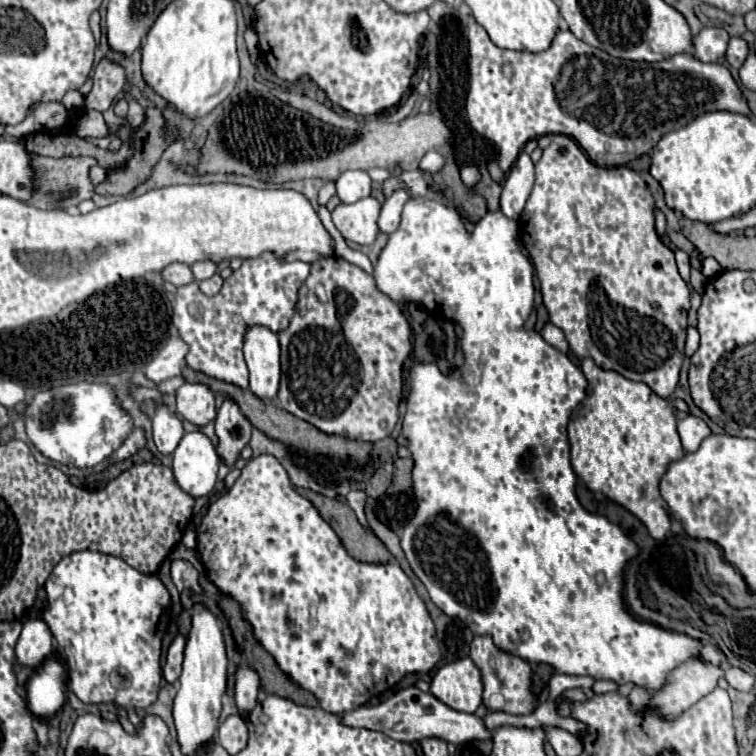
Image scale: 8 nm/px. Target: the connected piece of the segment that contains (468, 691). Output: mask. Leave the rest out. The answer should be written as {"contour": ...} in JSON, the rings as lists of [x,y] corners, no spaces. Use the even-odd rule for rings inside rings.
{"contour":[[[471,657],[443,665],[431,679],[431,693],[447,707],[475,713],[483,703],[483,679]]]}

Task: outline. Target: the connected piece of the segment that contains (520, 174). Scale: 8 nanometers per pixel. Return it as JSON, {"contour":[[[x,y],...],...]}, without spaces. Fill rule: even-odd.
{"contour":[[[519,153],[517,161],[513,163],[513,167],[509,169],[505,181],[503,181],[503,191],[501,191],[501,211],[505,213],[505,217],[517,221],[525,201],[531,193],[533,187],[533,161],[529,159],[527,153]]]}

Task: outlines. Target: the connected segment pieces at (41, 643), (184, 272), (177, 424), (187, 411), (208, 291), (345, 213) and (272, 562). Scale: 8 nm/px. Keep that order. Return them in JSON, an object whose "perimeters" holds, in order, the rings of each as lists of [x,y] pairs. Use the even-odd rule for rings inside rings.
{"perimeters":[[[[27,619],[15,645],[15,659],[23,667],[37,669],[53,653],[53,635],[41,619]]],[[[173,263],[173,265],[169,265],[169,267],[165,267],[161,271],[161,275],[163,275],[165,281],[169,281],[169,283],[173,283],[177,287],[179,285],[189,285],[189,283],[195,281],[191,267],[185,265],[185,263]]],[[[159,407],[153,415],[153,441],[159,453],[171,455],[183,435],[185,431],[181,419],[169,407]]],[[[183,383],[175,391],[175,413],[197,427],[205,427],[217,415],[215,395],[205,385]]],[[[215,273],[213,277],[209,277],[209,279],[205,279],[205,281],[199,283],[199,287],[201,287],[201,291],[203,291],[205,295],[215,295],[215,293],[219,293],[221,285],[223,285],[223,279],[221,279],[219,273]]],[[[373,197],[359,199],[351,205],[337,205],[333,211],[333,223],[345,237],[345,241],[357,245],[371,245],[379,233],[379,203]]],[[[259,455],[259,457],[249,459],[247,465],[243,467],[241,475],[237,477],[235,485],[209,507],[207,515],[201,521],[201,527],[197,531],[197,553],[201,557],[201,563],[203,563],[209,579],[223,593],[231,595],[241,605],[241,611],[245,613],[245,619],[253,627],[253,637],[265,647],[265,651],[269,651],[269,655],[273,655],[273,659],[277,659],[277,665],[281,667],[281,671],[285,671],[285,675],[293,683],[297,683],[301,689],[311,691],[317,697],[319,707],[329,711],[329,713],[353,711],[353,709],[365,705],[371,697],[377,697],[379,693],[383,693],[383,691],[391,689],[393,685],[397,685],[405,675],[429,673],[441,659],[433,619],[431,619],[423,599],[417,595],[411,579],[401,571],[399,563],[397,561],[361,563],[361,561],[349,557],[347,551],[343,549],[343,545],[339,543],[335,531],[329,527],[329,523],[325,523],[323,517],[317,513],[317,509],[305,497],[301,497],[295,491],[295,487],[291,485],[291,481],[287,477],[287,471],[271,455]]]]}

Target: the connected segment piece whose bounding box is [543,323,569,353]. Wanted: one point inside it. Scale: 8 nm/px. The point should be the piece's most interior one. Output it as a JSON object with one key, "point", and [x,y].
{"point":[554,335]}

